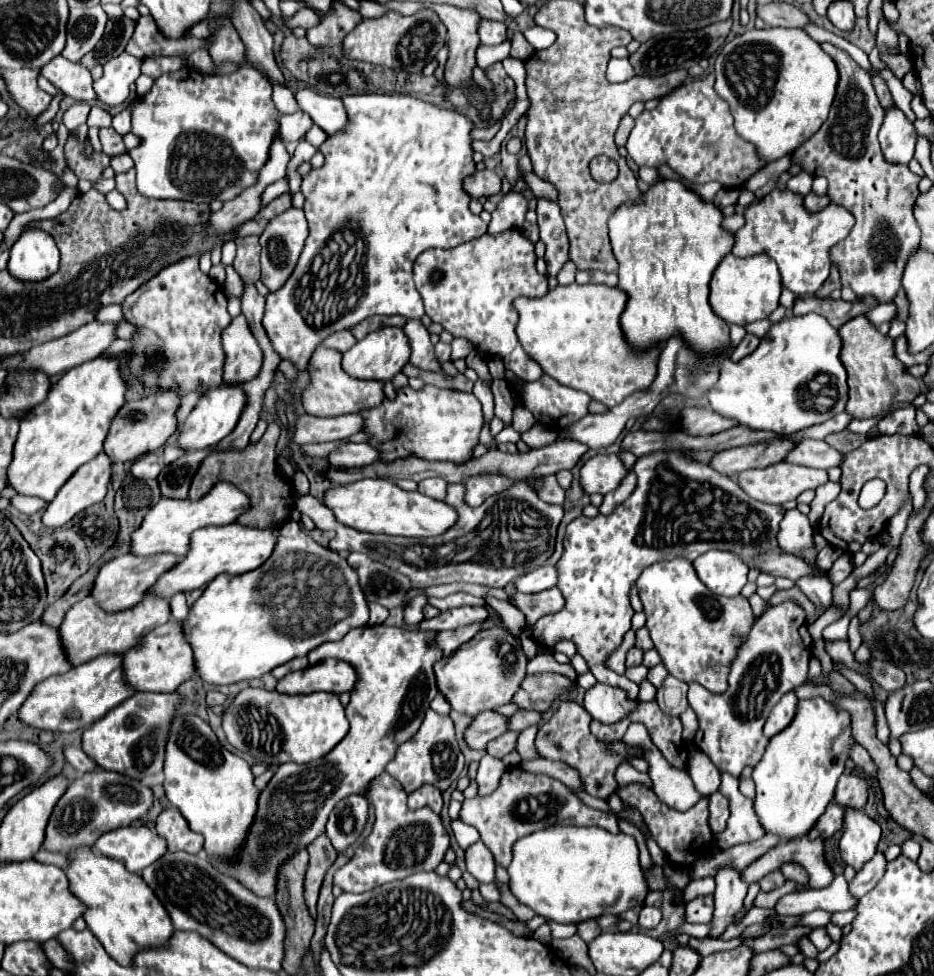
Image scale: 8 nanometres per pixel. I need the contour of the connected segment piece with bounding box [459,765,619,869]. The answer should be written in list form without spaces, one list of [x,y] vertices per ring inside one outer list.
[[[519,765],[507,767],[497,789],[485,797],[465,799],[459,821],[473,825],[481,833],[481,841],[493,853],[495,863],[499,867],[509,867],[511,863],[511,847],[517,839],[531,835],[533,831],[553,827],[553,825],[581,825],[581,827],[601,827],[611,833],[619,833],[617,817],[613,813],[597,811],[587,807],[565,783],[549,777],[549,775],[531,775],[529,771],[521,771]]]

